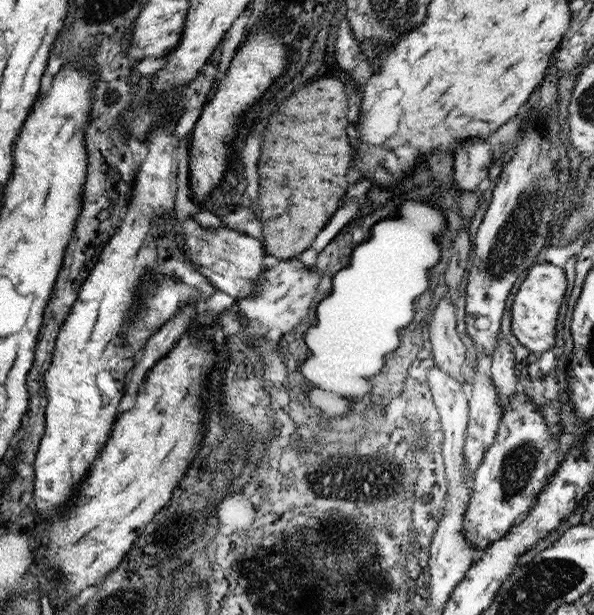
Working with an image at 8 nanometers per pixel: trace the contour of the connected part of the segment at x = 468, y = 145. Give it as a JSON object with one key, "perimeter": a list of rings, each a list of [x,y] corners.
{"perimeter":[[[466,140],[454,150],[454,178],[463,191],[477,192],[478,184],[489,176],[493,155],[490,145],[484,140]]]}

